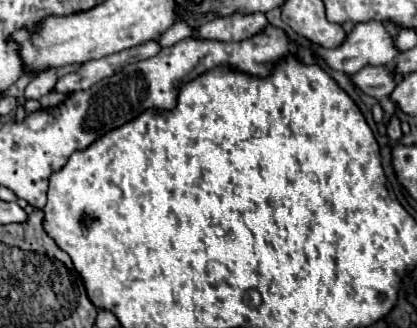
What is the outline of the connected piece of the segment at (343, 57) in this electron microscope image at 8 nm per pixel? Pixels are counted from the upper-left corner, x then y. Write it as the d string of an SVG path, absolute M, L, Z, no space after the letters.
M369 20L369 22L357 24L355 30L347 36L345 44L341 44L339 48L325 50L325 48L319 48L319 46L313 46L313 50L317 50L319 56L325 58L325 62L333 70L339 70L339 72L345 72L345 74L355 74L361 68L365 68L367 64L373 64L373 66L389 66L389 64L393 64L397 54L399 54L399 48L395 44L395 38L397 38L399 32L401 32L401 26L397 26L391 20L385 20L385 22Z

